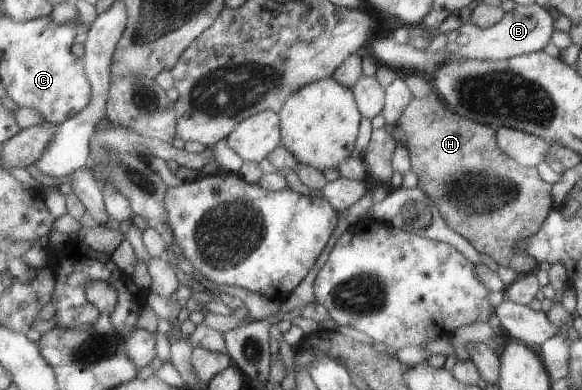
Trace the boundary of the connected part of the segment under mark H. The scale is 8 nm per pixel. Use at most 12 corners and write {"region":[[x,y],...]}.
{"region":[[434,91],[396,125],[445,224],[520,275],[552,208],[537,169]]}

